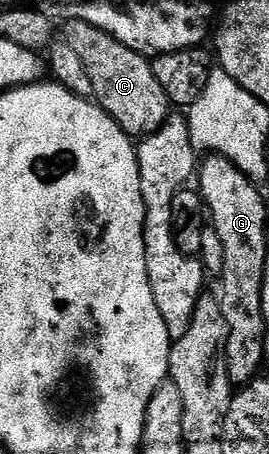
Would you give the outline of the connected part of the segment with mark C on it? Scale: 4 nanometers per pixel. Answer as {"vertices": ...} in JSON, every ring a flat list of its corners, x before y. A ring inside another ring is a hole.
{"vertices":[[82,20,64,21,64,43,79,54,83,67,91,78,92,99,100,104,119,127,131,138,144,138,160,130,168,122,171,105,163,86,159,86,152,63,142,53,123,46,111,34]]}

